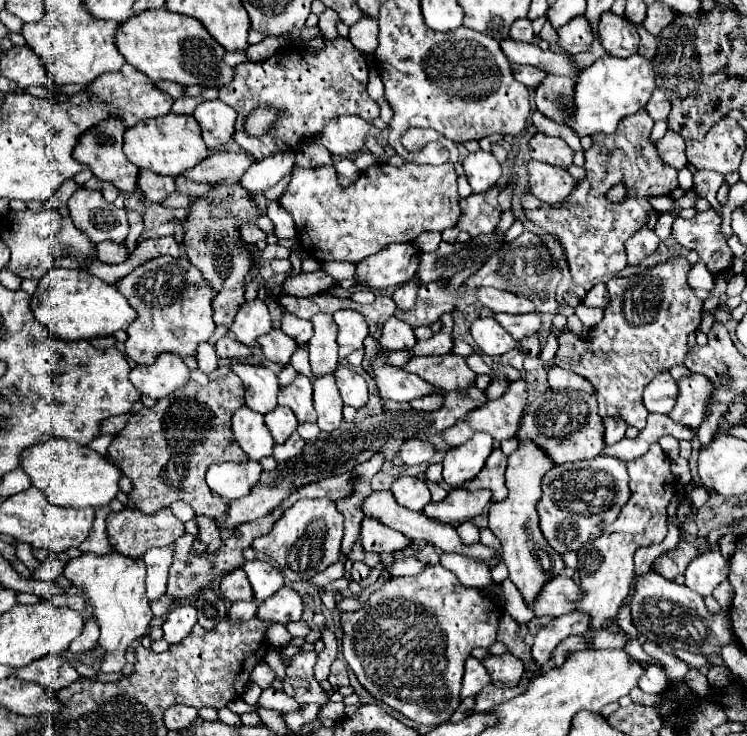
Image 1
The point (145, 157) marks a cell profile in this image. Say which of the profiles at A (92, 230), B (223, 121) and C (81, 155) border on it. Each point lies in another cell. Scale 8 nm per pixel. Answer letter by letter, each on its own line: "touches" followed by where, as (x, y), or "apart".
A: apart
B: touches (201, 132)
C: touches (125, 154)

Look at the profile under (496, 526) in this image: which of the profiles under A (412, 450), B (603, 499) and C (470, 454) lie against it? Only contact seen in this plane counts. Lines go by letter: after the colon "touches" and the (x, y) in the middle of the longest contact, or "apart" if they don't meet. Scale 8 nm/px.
A: apart
B: touches (539, 518)
C: apart

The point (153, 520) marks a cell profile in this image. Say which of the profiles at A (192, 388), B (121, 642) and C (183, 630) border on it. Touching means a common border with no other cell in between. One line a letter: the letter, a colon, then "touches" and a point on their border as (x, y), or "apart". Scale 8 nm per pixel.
A: touches (145, 512)
B: touches (127, 554)
C: apart

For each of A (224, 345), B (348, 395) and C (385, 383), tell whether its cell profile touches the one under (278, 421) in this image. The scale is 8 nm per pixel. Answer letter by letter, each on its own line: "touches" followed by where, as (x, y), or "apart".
A: apart
B: apart
C: apart

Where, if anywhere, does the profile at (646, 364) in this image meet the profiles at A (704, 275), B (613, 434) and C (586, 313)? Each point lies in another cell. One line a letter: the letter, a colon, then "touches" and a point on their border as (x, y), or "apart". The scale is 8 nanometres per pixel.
A: touches (687, 278)
B: touches (618, 418)
C: touches (601, 319)

